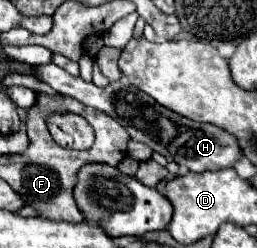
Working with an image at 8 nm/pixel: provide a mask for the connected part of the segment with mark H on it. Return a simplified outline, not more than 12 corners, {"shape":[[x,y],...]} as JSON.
{"shape":[[53,63],[37,77],[117,119],[187,171],[233,167],[233,135],[167,111],[129,83],[97,87]]}

